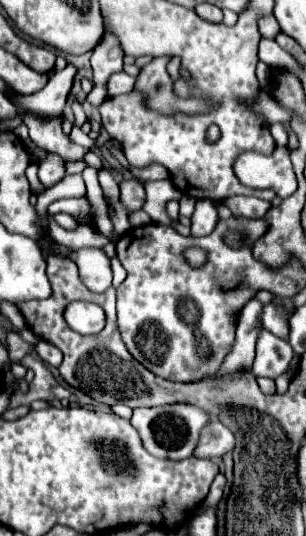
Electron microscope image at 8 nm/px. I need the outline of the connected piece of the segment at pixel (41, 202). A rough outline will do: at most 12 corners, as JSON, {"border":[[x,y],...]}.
{"border":[[80,174],[66,176],[46,188],[36,202],[40,216],[62,198],[82,198],[86,186]]}

